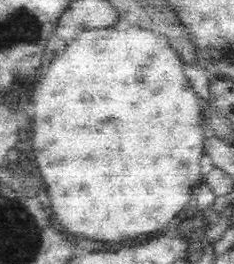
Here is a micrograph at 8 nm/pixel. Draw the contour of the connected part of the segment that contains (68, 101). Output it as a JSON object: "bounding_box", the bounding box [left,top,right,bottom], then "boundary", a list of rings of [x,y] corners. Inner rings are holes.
{"bounding_box":[28,23,207,242],"boundary":[[[126,23],[88,27],[82,30],[48,61],[48,71],[42,77],[42,81],[36,85],[34,105],[28,105],[28,111],[32,113],[33,118],[33,150],[36,151],[35,156],[38,159],[40,171],[46,177],[48,193],[54,201],[50,209],[57,215],[62,227],[66,227],[67,231],[74,232],[74,234],[99,242],[118,242],[141,234],[164,230],[174,216],[190,203],[192,195],[198,194],[200,181],[205,179],[202,175],[202,167],[200,167],[200,159],[205,154],[205,141],[207,140],[202,132],[206,118],[202,101],[188,79],[185,59],[175,47],[172,47],[168,36],[159,31]]]}

